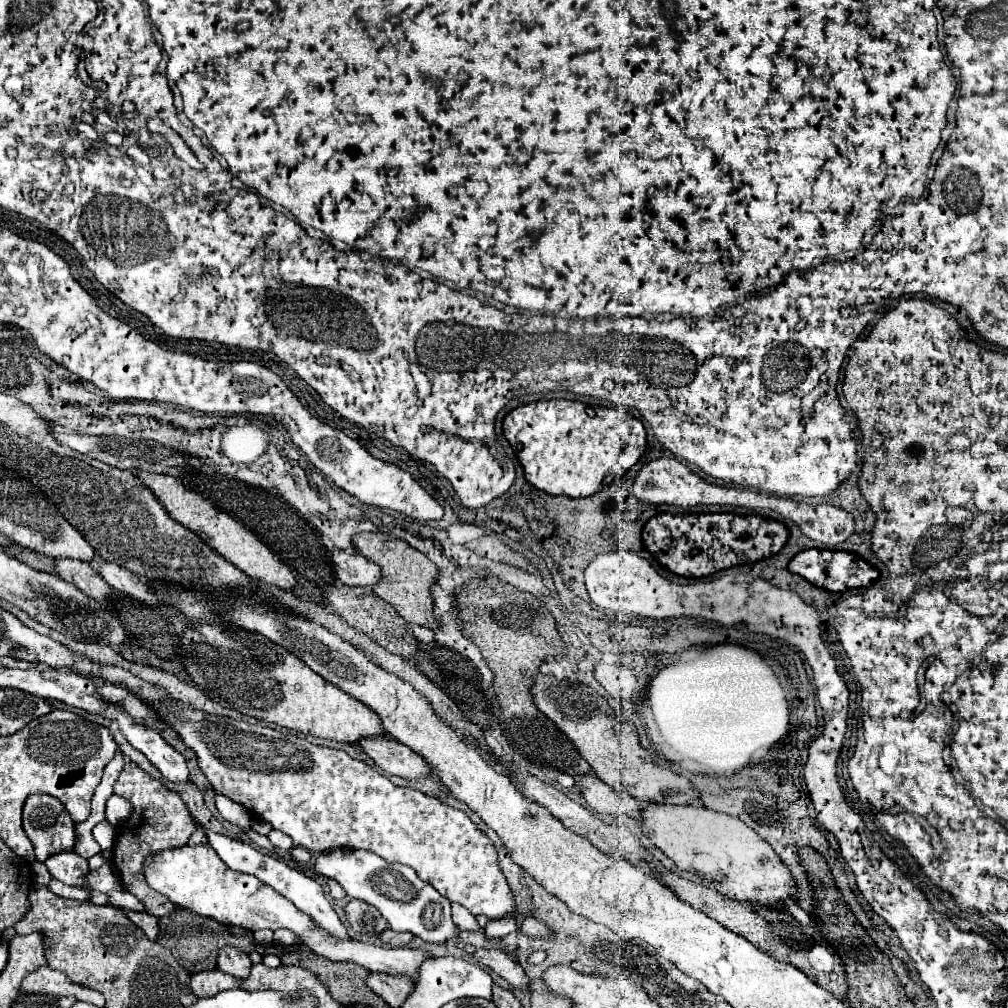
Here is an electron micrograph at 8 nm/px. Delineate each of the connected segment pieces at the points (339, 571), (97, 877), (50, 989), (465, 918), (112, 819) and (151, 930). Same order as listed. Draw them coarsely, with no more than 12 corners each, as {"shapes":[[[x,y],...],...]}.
{"shapes":[[[334,550],[338,580],[346,586],[372,588],[380,568],[362,554]],[[112,864],[84,874],[86,886],[112,892],[120,886],[118,870]],[[48,966],[26,976],[22,990],[76,996],[104,1006],[100,992],[76,986]],[[460,904],[452,918],[460,930],[480,930],[476,918]],[[112,794],[106,802],[106,820],[122,826],[132,816],[132,804]],[[122,912],[150,938],[160,934],[158,920],[148,912]]]}

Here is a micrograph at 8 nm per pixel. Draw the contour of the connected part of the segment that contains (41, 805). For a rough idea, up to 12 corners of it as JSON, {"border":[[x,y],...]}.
{"border":[[48,794],[28,796],[22,820],[36,860],[72,850],[74,822]]}

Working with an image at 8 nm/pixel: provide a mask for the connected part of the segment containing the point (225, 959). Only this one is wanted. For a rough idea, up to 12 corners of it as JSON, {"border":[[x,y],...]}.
{"border":[[224,946],[218,968],[230,976],[246,978],[250,958],[246,952]]}

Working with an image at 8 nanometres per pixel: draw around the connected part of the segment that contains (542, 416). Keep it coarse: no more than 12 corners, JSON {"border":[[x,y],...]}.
{"border":[[540,400],[504,418],[526,480],[586,498],[646,448],[624,408]]}

